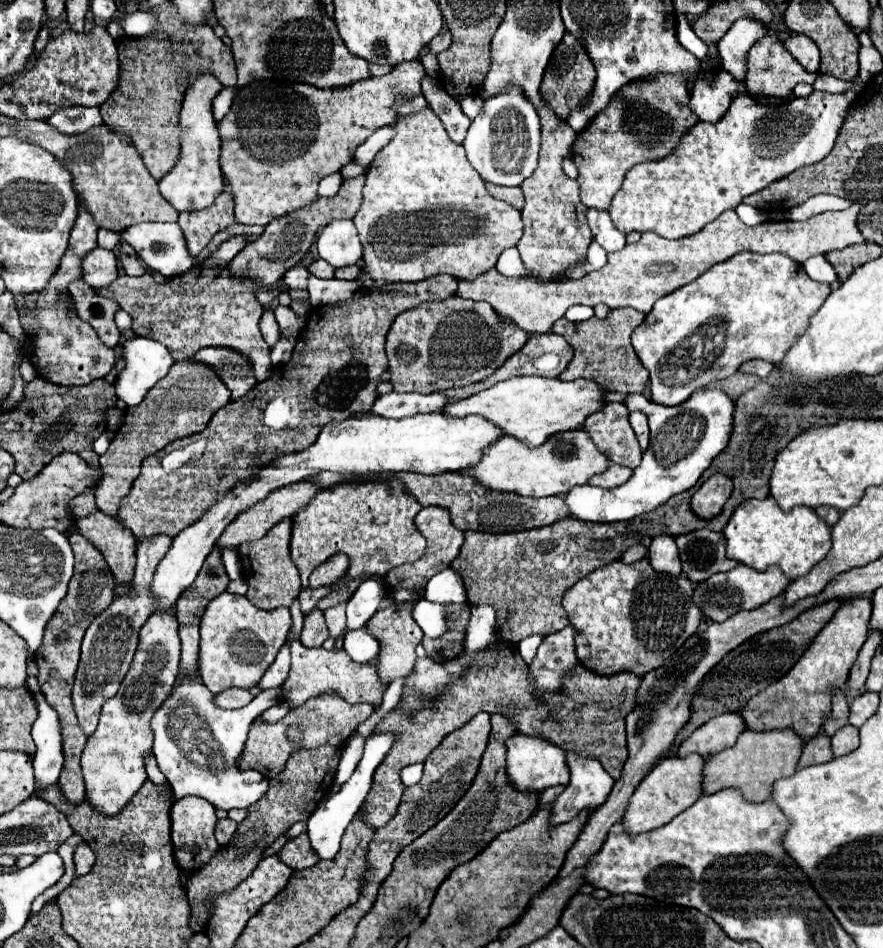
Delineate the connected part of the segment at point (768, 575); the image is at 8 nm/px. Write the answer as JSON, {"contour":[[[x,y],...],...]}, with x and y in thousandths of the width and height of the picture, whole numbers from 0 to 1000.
{"contour":[[[834,596],[824,604],[811,604],[804,611],[800,611],[795,615],[788,615],[784,634],[795,645],[795,649],[800,649],[802,653],[815,657],[815,655],[822,655],[824,651],[834,649],[836,645],[856,642],[856,640],[870,636],[872,632],[881,630],[890,621],[890,617],[892,617],[892,611],[879,598],[872,598],[872,600],[861,604],[861,602],[852,600],[852,598]]]}

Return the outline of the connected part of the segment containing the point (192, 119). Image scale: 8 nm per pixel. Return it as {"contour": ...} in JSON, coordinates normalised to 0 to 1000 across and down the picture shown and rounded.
{"contour":[[[227,79],[211,96],[208,109],[206,109],[206,119],[204,119],[204,166],[197,174],[197,178],[193,178],[181,191],[181,204],[186,210],[193,212],[193,216],[199,223],[224,223],[224,220],[233,220],[236,216],[242,214],[242,210],[254,201],[254,191],[251,191],[251,180],[247,174],[249,168],[249,145],[247,145],[247,136],[245,136],[245,128],[240,123],[240,104],[247,100],[247,96],[251,94],[251,88],[242,81],[242,79]]]}

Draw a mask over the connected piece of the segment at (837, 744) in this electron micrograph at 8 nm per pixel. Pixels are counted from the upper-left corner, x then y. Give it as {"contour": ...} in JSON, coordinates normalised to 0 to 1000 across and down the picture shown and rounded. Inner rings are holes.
{"contour":[[[956,765],[954,769],[949,769],[942,775],[942,792],[947,799],[951,796],[960,796],[972,788],[974,780],[972,780],[972,769],[965,765]]]}

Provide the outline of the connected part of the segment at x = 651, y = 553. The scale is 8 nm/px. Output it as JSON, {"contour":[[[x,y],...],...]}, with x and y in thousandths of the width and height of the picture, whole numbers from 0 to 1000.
{"contour":[[[745,564],[738,569],[738,575],[734,579],[734,590],[743,602],[770,607],[770,588],[766,573],[759,564]]]}

